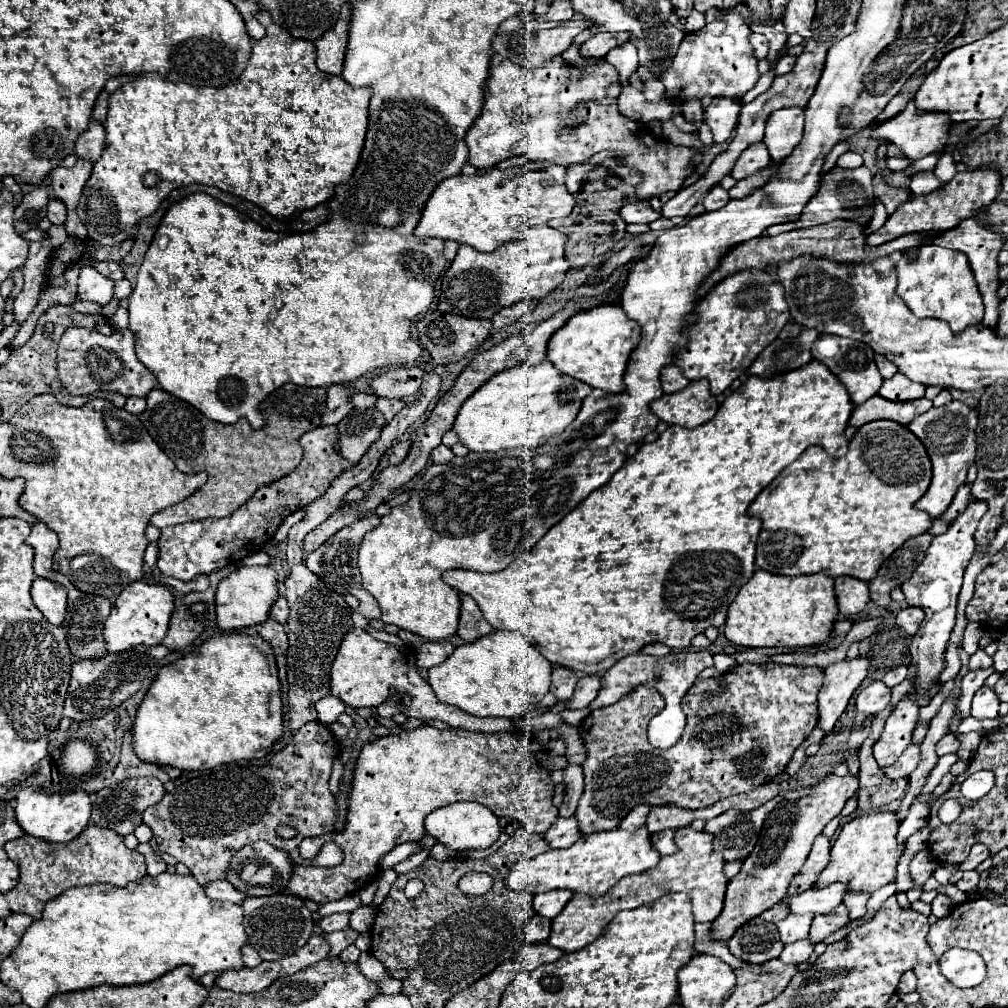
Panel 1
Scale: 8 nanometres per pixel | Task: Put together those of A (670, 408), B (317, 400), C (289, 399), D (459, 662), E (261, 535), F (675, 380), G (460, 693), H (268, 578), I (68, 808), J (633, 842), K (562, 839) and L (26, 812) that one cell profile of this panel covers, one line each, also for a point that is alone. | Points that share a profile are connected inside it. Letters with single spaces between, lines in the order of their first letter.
A
B C
D G
E
F
H
I L
J
K

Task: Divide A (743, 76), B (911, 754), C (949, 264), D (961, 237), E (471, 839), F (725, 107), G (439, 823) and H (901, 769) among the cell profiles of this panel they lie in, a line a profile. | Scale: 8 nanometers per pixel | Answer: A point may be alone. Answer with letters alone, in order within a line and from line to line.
A
B H
C
D
E G
F

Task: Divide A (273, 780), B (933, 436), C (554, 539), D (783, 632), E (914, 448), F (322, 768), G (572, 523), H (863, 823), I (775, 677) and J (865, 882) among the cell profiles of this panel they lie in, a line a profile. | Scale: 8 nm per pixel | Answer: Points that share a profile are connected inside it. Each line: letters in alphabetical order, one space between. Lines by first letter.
A F
B
C G
D
E
H J
I

